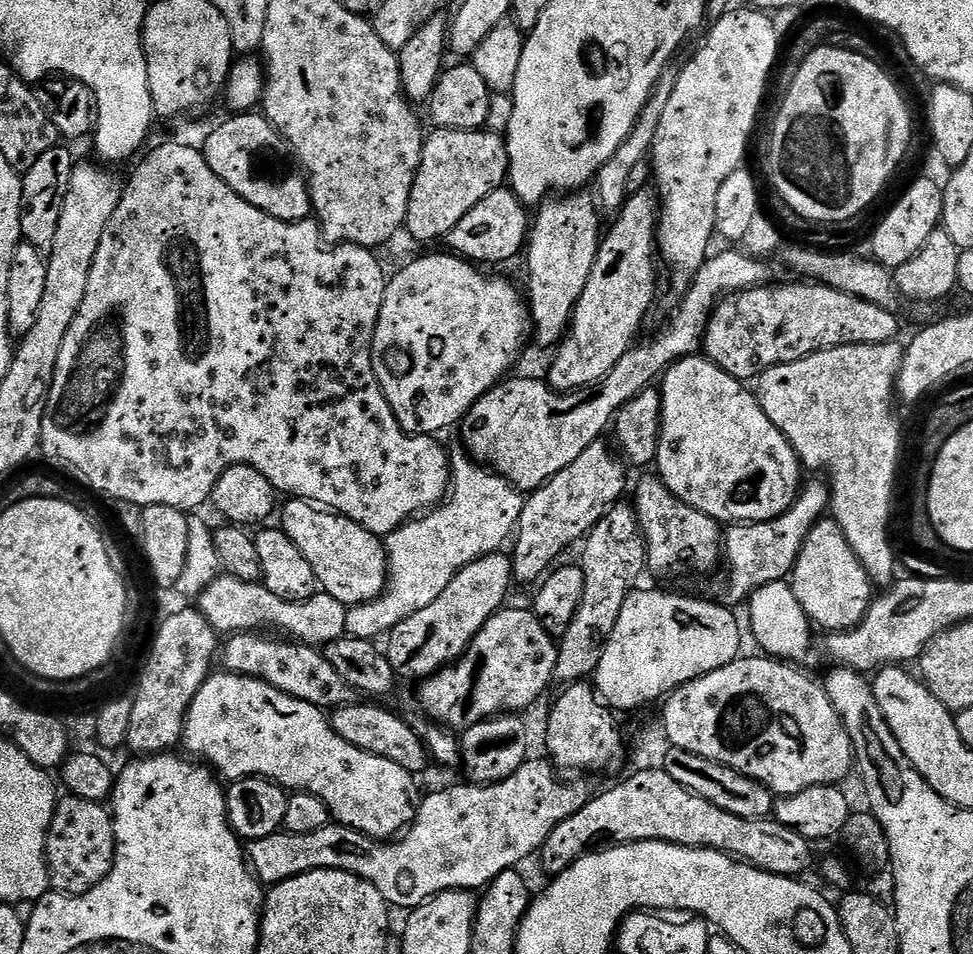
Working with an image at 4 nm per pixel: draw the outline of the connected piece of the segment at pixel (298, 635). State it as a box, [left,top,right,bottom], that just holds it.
[197,574,347,646]

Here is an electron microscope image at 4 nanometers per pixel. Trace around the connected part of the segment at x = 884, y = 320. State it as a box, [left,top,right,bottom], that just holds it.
[702,282,901,382]

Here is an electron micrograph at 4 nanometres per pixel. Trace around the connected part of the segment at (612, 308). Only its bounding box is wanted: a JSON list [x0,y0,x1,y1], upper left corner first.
[546,187,658,392]

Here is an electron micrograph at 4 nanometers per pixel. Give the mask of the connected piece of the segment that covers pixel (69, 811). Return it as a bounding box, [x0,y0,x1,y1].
[44,794,116,896]

